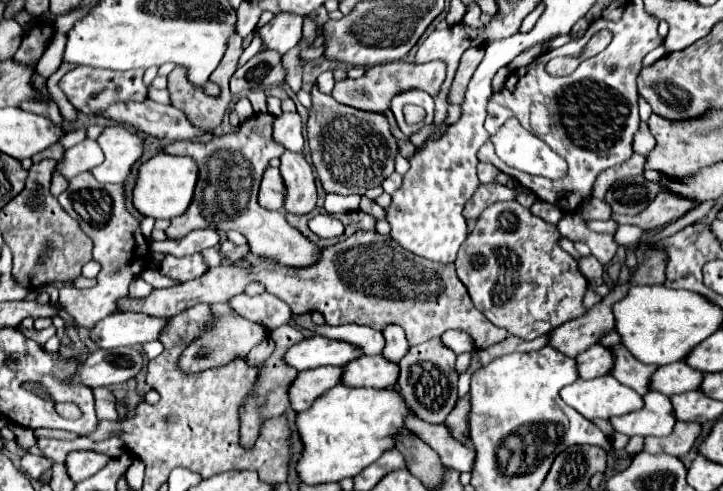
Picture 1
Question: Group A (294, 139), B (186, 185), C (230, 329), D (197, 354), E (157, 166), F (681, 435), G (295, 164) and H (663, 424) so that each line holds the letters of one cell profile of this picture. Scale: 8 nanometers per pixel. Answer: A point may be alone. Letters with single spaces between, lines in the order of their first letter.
A
B E
C D
F
G
H

